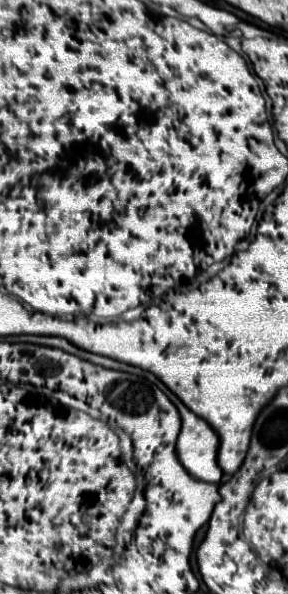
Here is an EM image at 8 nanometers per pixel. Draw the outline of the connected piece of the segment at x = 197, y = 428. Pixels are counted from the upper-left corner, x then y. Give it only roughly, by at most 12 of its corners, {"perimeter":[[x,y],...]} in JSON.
{"perimeter":[[171,393],[183,427],[179,461],[195,479],[219,483],[217,433]]}

